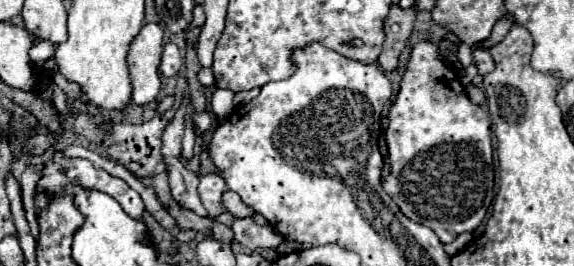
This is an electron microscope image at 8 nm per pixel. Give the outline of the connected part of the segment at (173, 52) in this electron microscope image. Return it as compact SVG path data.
M165 44L165 52L163 52L163 58L161 58L161 74L163 76L175 76L181 66L183 66L183 56L181 56L179 48L175 44Z

